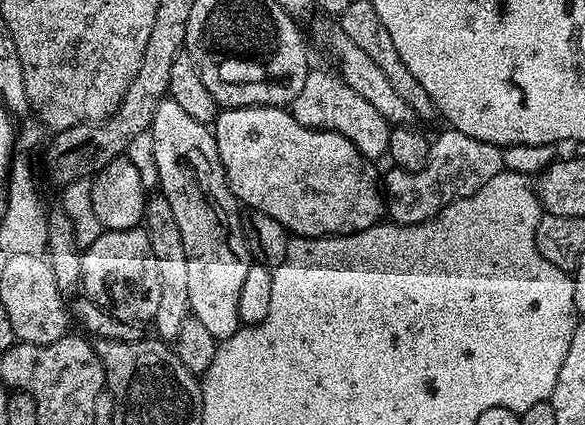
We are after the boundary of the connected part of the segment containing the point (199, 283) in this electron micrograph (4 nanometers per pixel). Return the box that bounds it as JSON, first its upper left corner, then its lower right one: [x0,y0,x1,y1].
[149,97,252,340]

